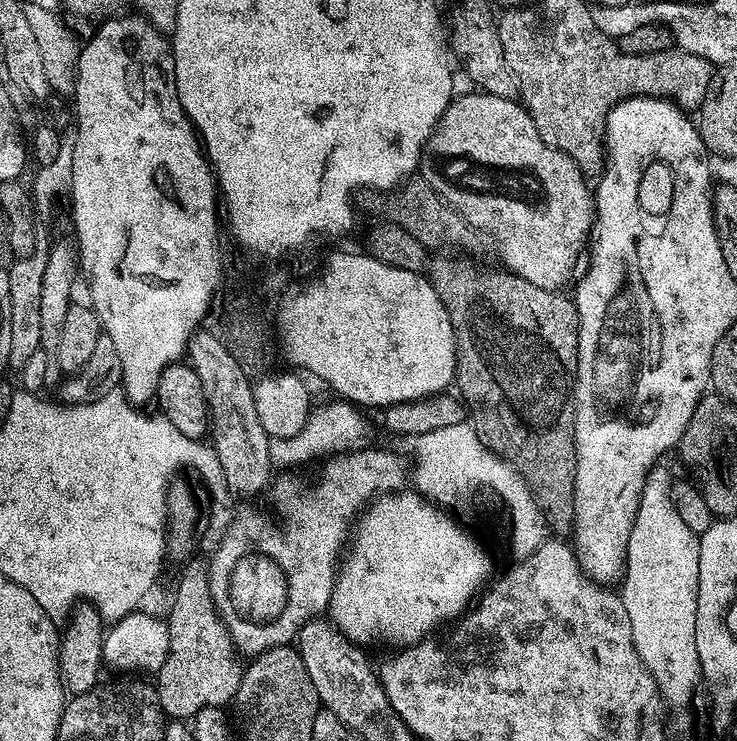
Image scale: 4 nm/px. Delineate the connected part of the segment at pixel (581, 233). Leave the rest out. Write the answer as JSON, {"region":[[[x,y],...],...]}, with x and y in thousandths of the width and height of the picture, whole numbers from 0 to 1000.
{"region":[[[650,121],[635,130],[617,131],[608,147],[600,154],[597,163],[592,166],[592,173],[570,205],[567,232],[569,236],[578,240],[578,246],[585,254],[631,297],[636,306],[646,308],[649,312],[659,312],[665,316],[665,321],[678,325],[678,335],[682,336],[684,345],[688,345],[689,355],[695,356],[700,367],[710,368],[711,372],[716,372],[716,377],[723,378],[725,386],[737,383],[738,389],[742,389],[764,383],[771,389],[783,377],[790,362],[790,352],[801,335],[803,305],[809,294],[806,259],[801,248],[798,254],[796,246],[792,244],[796,243],[795,233],[779,219],[779,213],[773,213],[752,197],[746,197],[733,185],[722,163],[722,155],[716,152],[716,147],[711,144],[710,139],[695,132],[676,132],[670,127]]]}

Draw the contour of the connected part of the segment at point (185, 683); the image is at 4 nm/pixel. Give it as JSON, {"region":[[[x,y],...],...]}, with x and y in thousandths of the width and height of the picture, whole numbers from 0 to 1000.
{"region":[[[275,765],[255,767],[246,775],[244,784],[239,788],[239,806],[233,810],[233,822],[225,830],[225,838],[229,848],[229,880],[209,912],[209,924],[224,968],[235,973],[255,974],[281,954],[304,955],[313,951],[326,924],[328,896],[320,892],[323,883],[315,872],[312,856],[293,830],[293,819],[282,795],[282,779]]]}

